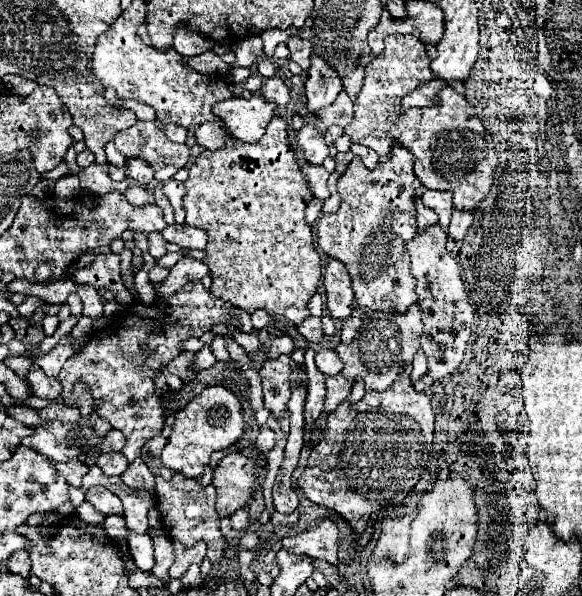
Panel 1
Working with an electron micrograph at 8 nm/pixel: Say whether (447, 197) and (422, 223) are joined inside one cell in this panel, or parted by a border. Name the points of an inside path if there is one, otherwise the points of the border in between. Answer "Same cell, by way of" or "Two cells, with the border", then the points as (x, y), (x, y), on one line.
Two cells, with the border (424, 192), (421, 200), (423, 201), (423, 204), (427, 206), (427, 208), (430, 208), (431, 210), (434, 210), (437, 213), (438, 223)

